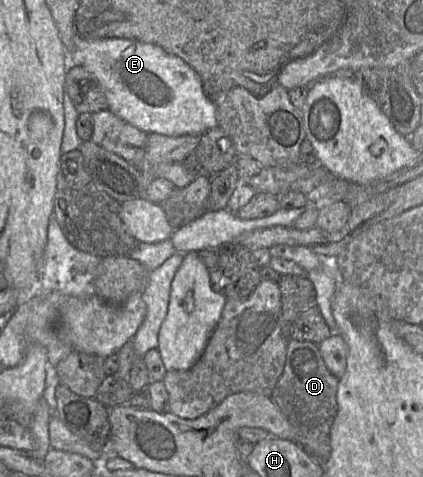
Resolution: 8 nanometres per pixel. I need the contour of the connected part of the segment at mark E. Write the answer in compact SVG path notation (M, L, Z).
M123 38L78 39L77 59L71 64L82 66L94 75L111 112L146 133L201 135L218 125L216 104L205 94L199 75L180 57L167 53L160 46Z

